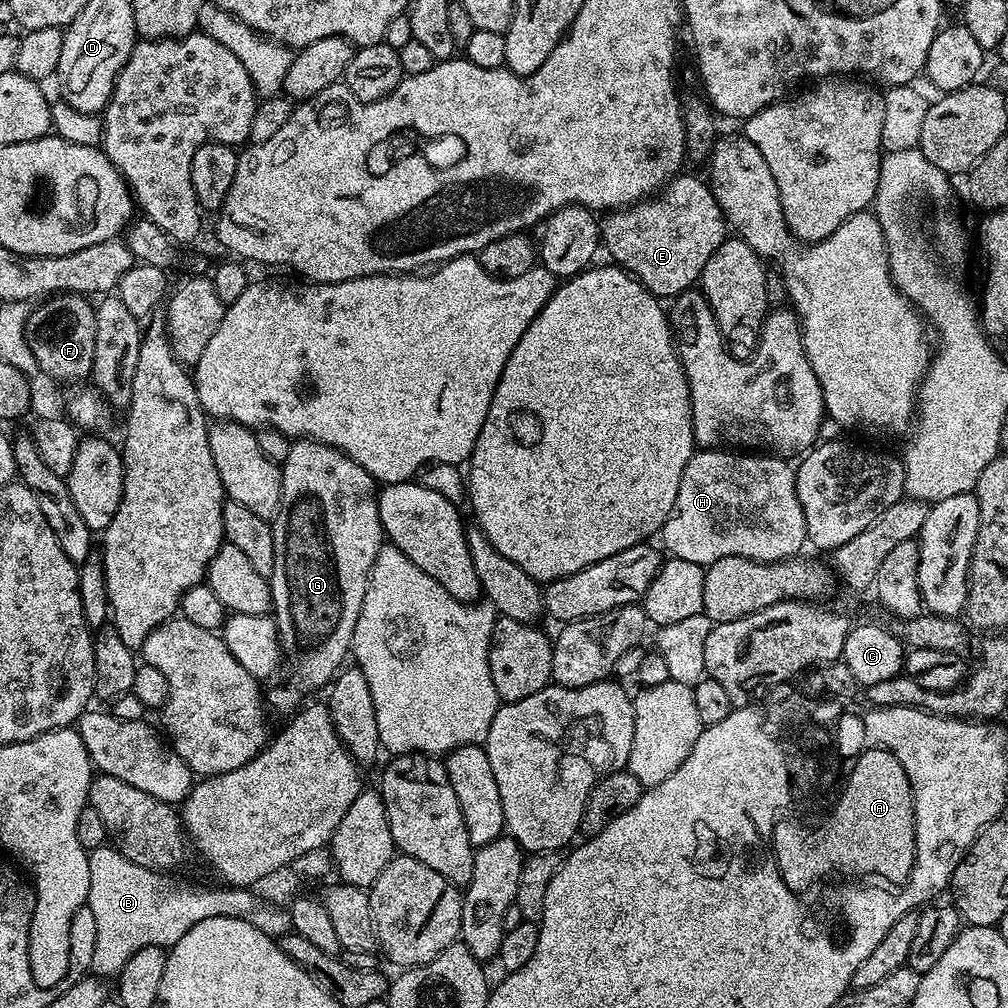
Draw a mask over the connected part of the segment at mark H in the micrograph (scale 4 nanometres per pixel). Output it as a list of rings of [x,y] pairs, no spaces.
[[[720,450],[693,451],[678,488],[676,511],[669,516],[662,529],[663,551],[669,557],[701,566],[731,556],[750,558],[763,564],[793,559],[799,553],[796,551],[808,540],[806,518],[802,514],[802,506],[796,493],[796,474],[793,465],[776,454],[735,456],[732,452],[716,451]]]

